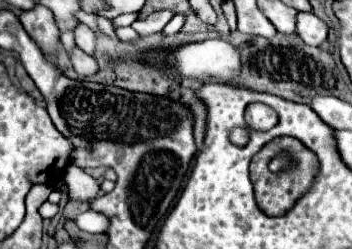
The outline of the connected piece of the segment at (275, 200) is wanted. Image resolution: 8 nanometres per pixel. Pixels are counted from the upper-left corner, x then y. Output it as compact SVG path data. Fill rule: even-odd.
M275 138L271 140L269 144L265 144L251 160L251 166L249 166L249 172L251 172L251 182L255 186L255 198L257 198L257 204L259 208L269 214L269 216L281 216L289 210L291 204L295 204L299 200L299 196L309 188L309 184L313 182L311 178L315 176L315 172L319 170L319 162L315 158L315 154L311 154L309 148L305 148L301 142L297 142L295 138ZM279 154L291 154L296 160L297 165L290 170L281 170L279 174L271 174L269 172L269 162L271 158L279 156Z

